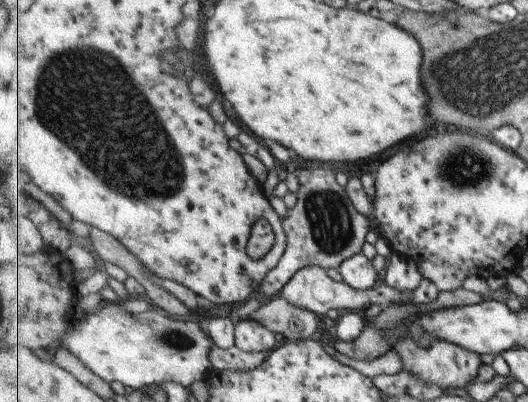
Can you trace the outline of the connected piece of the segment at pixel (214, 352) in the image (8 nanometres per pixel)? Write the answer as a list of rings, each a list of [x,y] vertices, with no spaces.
[[[216,344],[211,347],[210,359],[214,368],[219,370],[252,371],[266,361],[265,352],[245,352],[236,346],[223,349]]]

